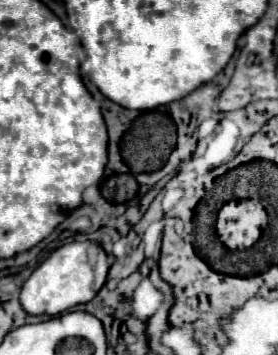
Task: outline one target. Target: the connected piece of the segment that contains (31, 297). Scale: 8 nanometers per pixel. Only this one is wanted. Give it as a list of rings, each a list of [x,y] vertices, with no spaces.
[[[85,240],[85,242],[69,242],[57,248],[23,284],[21,290],[21,306],[27,314],[49,314],[57,316],[77,304],[89,302],[101,290],[107,280],[109,258],[101,244]]]

